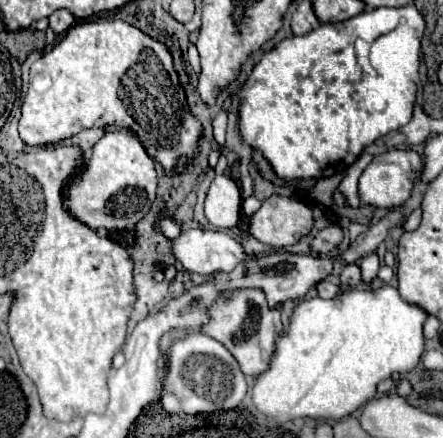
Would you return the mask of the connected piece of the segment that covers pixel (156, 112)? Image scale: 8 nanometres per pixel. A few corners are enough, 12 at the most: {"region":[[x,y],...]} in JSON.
{"region":[[75,24],[31,65],[19,135],[135,131],[169,173],[201,123],[167,47]]}

